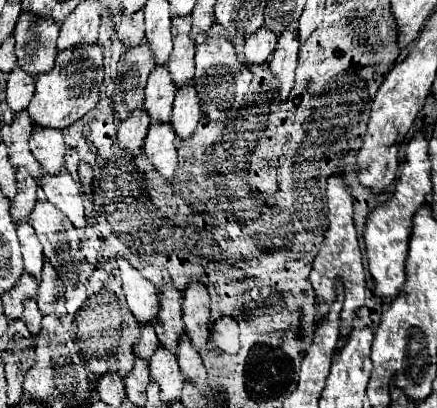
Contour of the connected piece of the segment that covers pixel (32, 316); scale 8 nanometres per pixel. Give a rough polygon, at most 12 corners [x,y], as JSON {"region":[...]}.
{"region":[[36,299],[24,301],[22,321],[36,337],[42,313]]}

